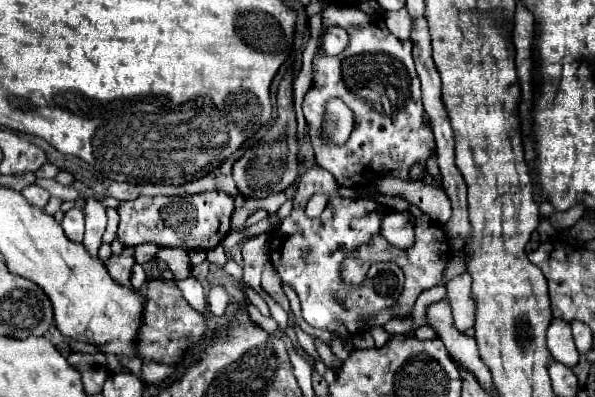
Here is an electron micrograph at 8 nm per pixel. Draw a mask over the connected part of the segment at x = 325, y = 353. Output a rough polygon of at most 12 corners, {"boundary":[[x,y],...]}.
{"boundary":[[315,340],[319,358],[331,368],[333,354],[327,342]]}

